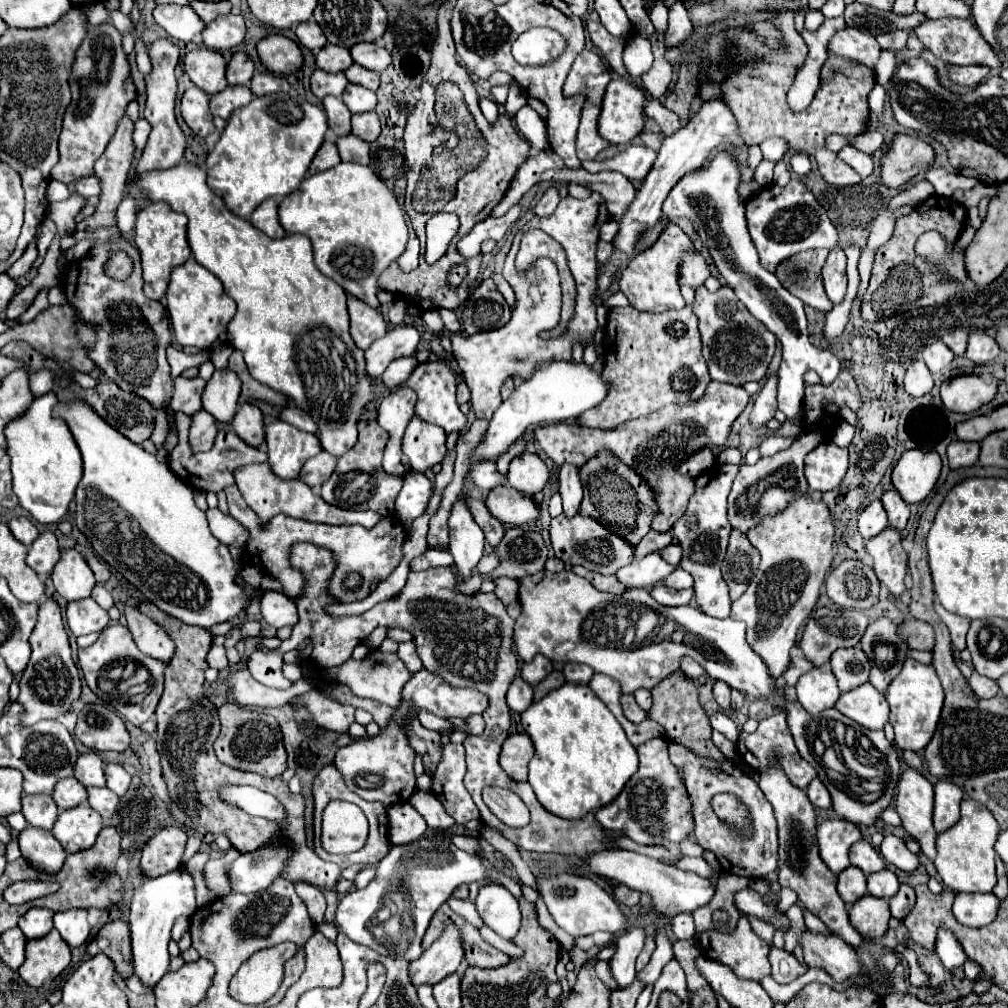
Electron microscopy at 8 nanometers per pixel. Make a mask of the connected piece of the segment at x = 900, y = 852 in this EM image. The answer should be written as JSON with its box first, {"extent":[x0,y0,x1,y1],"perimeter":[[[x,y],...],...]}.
{"extent":[879,834,919,872],"perimeter":[[[891,834],[885,836],[881,846],[879,846],[879,852],[883,854],[883,858],[887,862],[891,862],[893,866],[897,866],[903,872],[915,872],[917,866],[919,866],[917,856],[913,852],[909,852],[905,842],[897,836],[891,836]]]}

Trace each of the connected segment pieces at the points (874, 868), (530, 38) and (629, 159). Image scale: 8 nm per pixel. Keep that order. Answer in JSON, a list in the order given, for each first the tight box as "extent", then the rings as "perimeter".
[{"extent":[849,840,885,874],"perimeter":[[[859,840],[849,848],[849,860],[853,866],[861,868],[865,874],[879,872],[881,868],[885,868],[885,862],[867,840]]]},{"extent":[513,28,565,66],"perimeter":[[[531,28],[513,42],[513,58],[521,66],[547,64],[565,50],[565,38],[553,28]]]},{"extent":[581,146,657,182],"perimeter":[[[629,146],[619,156],[613,156],[613,158],[607,158],[607,160],[589,160],[589,162],[583,162],[581,166],[591,174],[603,172],[603,170],[615,170],[615,172],[621,172],[631,182],[633,180],[643,182],[643,178],[653,168],[655,158],[657,158],[657,152],[653,148]]]}]

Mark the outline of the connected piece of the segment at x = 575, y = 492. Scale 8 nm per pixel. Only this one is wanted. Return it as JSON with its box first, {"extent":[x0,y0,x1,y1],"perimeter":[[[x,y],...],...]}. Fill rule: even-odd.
{"extent":[559,466,583,518],"perimeter":[[[561,466],[559,468],[559,494],[563,498],[563,514],[573,518],[579,512],[579,504],[583,498],[583,484],[579,482],[575,466]]]}

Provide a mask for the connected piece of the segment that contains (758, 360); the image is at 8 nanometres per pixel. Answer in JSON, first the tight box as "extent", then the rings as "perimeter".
{"extent":[693,286,777,386],"perimeter":[[[705,286],[695,290],[693,312],[699,318],[699,332],[703,342],[703,358],[707,360],[711,380],[743,386],[745,382],[759,382],[775,354],[777,338],[735,298],[729,286],[721,286],[711,294]]]}

